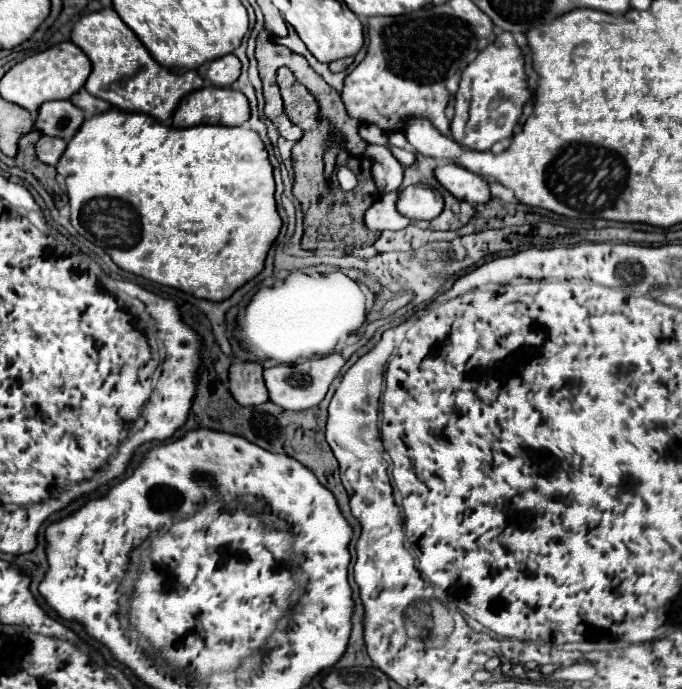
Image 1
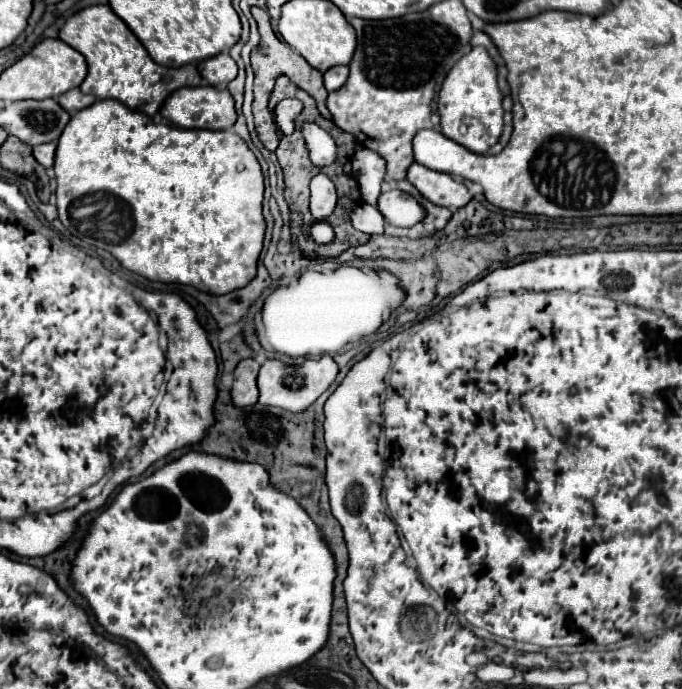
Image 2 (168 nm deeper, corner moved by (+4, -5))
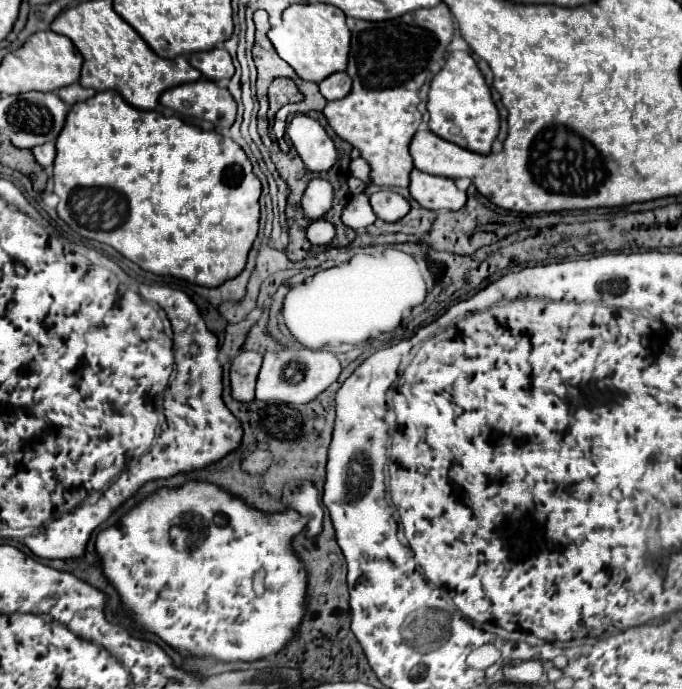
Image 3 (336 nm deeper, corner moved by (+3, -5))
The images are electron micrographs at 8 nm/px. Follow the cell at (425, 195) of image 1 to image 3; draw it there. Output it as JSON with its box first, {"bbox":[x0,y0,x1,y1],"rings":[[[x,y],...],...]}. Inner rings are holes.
{"bbox":[370,189,410,223],"rings":[[[388,189],[374,193],[374,195],[370,197],[370,205],[372,205],[376,217],[382,219],[382,221],[388,221],[388,223],[398,221],[398,219],[404,217],[404,215],[408,213],[408,209],[410,209],[408,201],[406,201],[402,195],[394,193],[394,191],[388,191]]]}

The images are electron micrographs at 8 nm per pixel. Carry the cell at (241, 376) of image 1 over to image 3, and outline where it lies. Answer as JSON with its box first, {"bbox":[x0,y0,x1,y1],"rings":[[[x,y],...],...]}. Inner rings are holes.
{"bbox":[230,351,262,401],"rings":[[[240,351],[240,355],[232,359],[230,381],[232,381],[232,397],[236,401],[254,399],[254,387],[260,365],[262,365],[262,355],[254,351]]]}

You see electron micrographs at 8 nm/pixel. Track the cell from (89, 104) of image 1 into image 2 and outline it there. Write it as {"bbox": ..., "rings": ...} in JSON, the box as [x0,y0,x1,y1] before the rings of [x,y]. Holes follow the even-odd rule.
{"bbox":[57,89,97,115],"rings":[[[71,89],[71,91],[63,93],[57,101],[59,101],[59,105],[61,105],[69,115],[75,115],[77,111],[93,105],[93,103],[97,101],[97,97],[95,97],[95,95],[85,95],[85,93],[81,93],[79,89]]]}

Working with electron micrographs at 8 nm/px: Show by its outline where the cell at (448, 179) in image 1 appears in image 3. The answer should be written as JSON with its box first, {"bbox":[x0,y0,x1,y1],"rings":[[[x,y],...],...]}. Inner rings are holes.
{"bbox":[410,169,466,211],"rings":[[[412,169],[410,173],[410,195],[426,209],[450,209],[456,211],[464,207],[466,193],[460,191],[452,179],[428,175],[424,171]]]}

